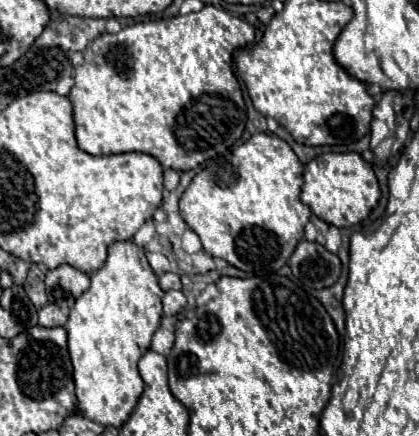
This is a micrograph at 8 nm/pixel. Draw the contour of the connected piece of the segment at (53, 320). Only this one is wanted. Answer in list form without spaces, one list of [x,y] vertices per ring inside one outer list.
[[[47,304],[39,310],[39,326],[55,328],[55,326],[63,326],[65,322],[67,322],[67,316],[59,310],[57,304]]]

